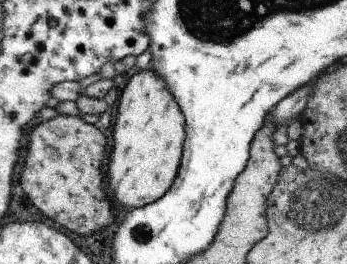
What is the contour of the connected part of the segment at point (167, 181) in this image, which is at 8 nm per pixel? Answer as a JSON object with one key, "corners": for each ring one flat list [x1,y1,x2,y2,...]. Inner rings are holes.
{"corners":[[151,67,137,72,119,95,107,170,109,194,125,208,144,207,165,196,177,178,186,137,185,120,167,84]]}

